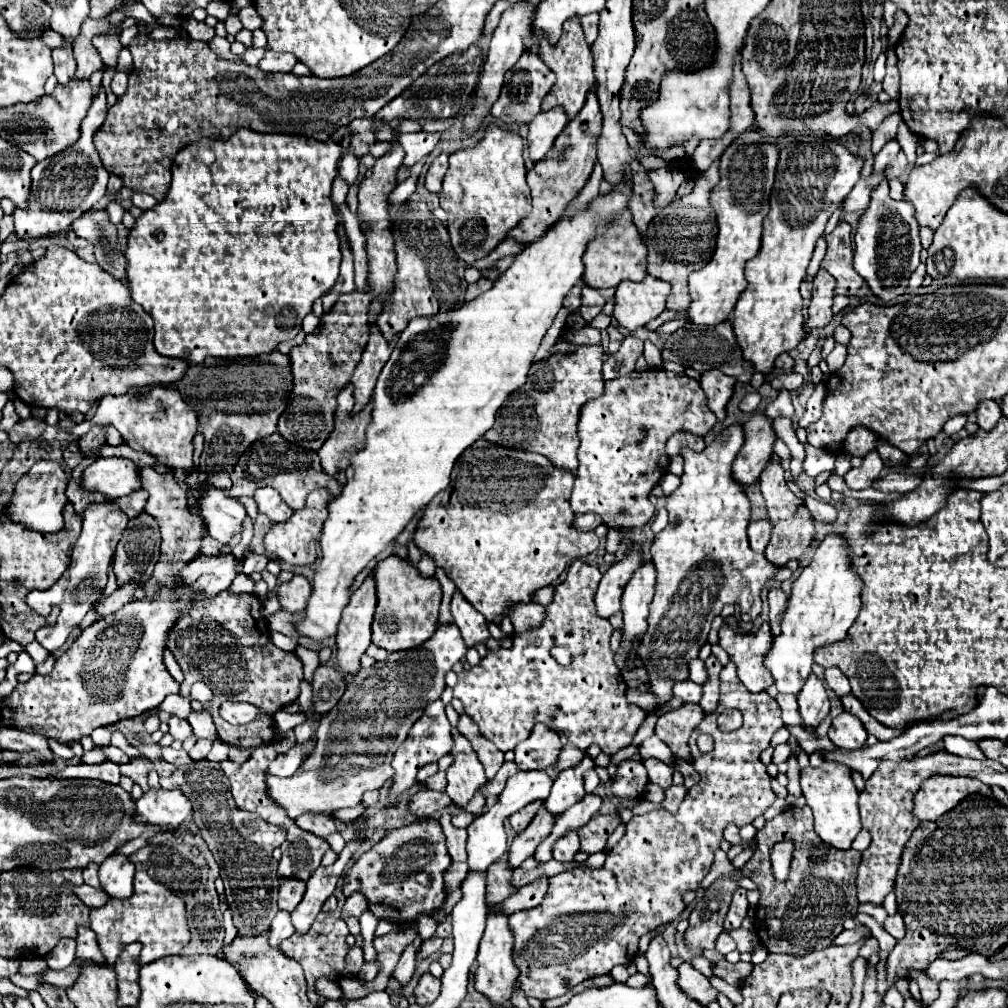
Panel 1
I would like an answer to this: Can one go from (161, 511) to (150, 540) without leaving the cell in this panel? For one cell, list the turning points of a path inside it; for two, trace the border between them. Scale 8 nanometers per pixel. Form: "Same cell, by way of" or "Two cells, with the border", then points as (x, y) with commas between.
Two cells, with the border (143, 586), (153, 577), (156, 563), (160, 560), (161, 551), (161, 533), (158, 522), (145, 512)

